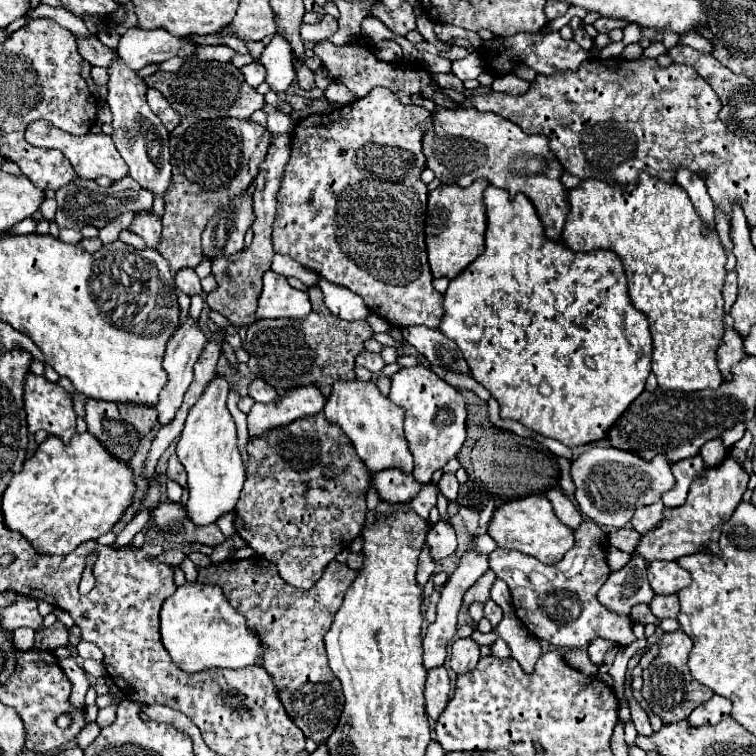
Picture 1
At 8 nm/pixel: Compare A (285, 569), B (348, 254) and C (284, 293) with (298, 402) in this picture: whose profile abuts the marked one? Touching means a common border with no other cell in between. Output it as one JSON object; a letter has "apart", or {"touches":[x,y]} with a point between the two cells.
{"A":{"touches":[286,423]},"B":"apart","C":"apart"}

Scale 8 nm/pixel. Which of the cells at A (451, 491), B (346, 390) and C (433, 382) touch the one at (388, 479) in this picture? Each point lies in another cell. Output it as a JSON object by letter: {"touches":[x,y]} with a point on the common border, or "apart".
{"A":"apart","B":{"touches":[394,467]},"C":{"touches":[416,479]}}

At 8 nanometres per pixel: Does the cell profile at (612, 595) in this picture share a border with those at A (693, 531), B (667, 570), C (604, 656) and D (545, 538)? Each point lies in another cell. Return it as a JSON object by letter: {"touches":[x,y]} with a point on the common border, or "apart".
{"A":{"touches":[641,557]},"B":{"touches":[648,581]},"C":"apart","D":"apart"}

